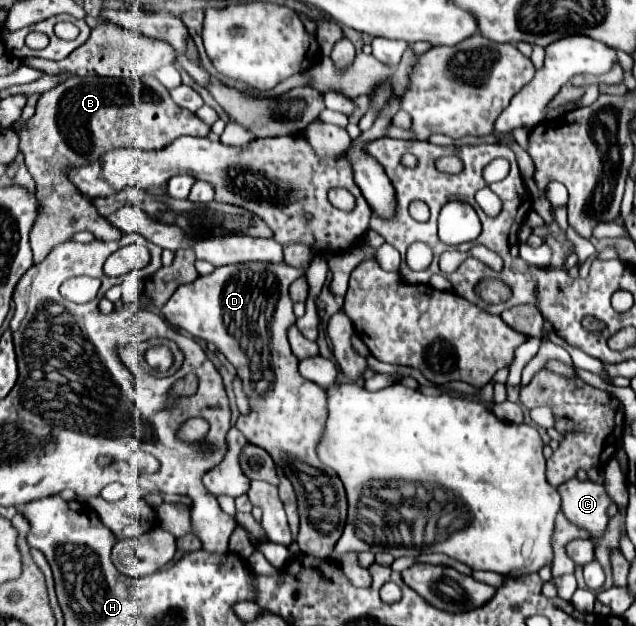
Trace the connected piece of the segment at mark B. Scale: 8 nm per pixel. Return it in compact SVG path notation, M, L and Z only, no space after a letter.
M72 77L42 93L36 113L18 123L20 129L16 133L20 137L20 151L36 181L38 219L30 231L34 263L42 261L54 245L70 239L78 231L90 231L100 241L118 241L122 231L98 213L96 205L72 185L68 173L98 161L112 149L150 149L150 83L130 79L128 87L128 79Z

